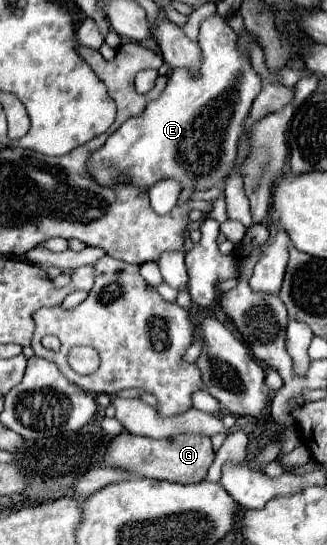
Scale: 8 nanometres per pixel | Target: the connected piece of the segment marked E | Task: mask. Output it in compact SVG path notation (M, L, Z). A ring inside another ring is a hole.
M211 17L201 23L201 65L197 73L189 69L173 69L169 75L169 83L159 99L151 101L147 109L127 119L113 135L109 135L107 143L97 149L89 161L91 173L99 183L109 183L111 179L127 179L135 181L139 187L149 189L153 183L161 179L177 179L181 187L191 187L195 191L211 189L227 177L227 169L233 169L237 157L237 141L239 133L243 133L243 117L247 117L247 109L251 109L251 101L257 97L261 89L261 77L253 69L251 59L243 57L237 49L237 33L227 25L225 17Z

